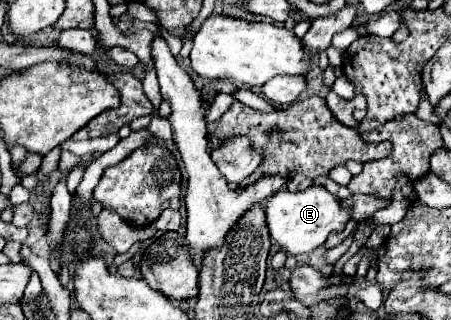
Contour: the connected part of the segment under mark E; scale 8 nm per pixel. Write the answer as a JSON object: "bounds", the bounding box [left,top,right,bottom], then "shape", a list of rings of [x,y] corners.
{"bounds":[267,186,351,256],"shape":[[[311,186],[305,192],[279,190],[267,200],[267,226],[271,240],[275,240],[287,254],[297,256],[323,246],[333,232],[343,232],[351,220],[351,212],[341,206],[341,198],[329,194],[323,186]]]}

